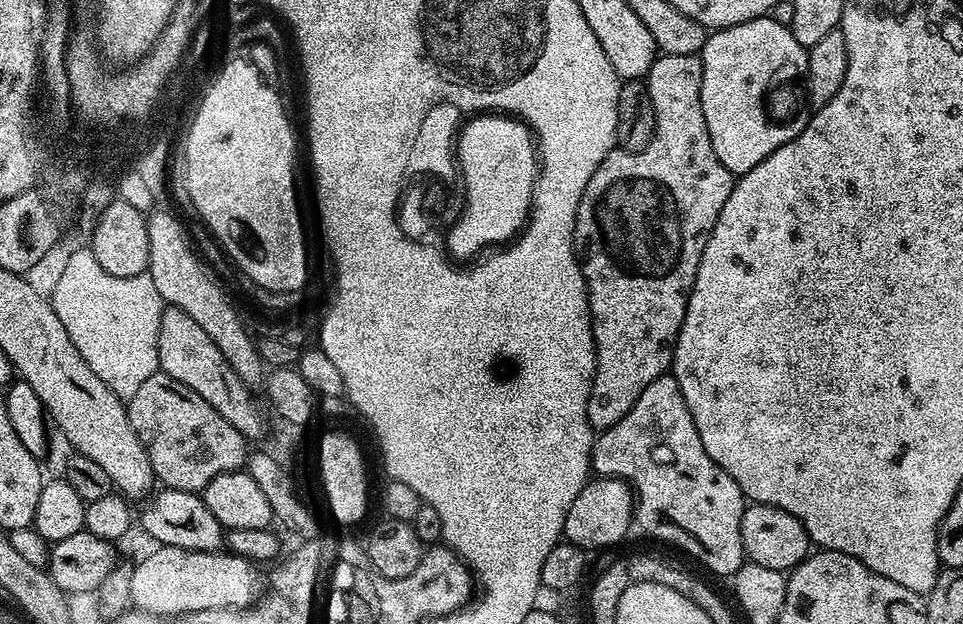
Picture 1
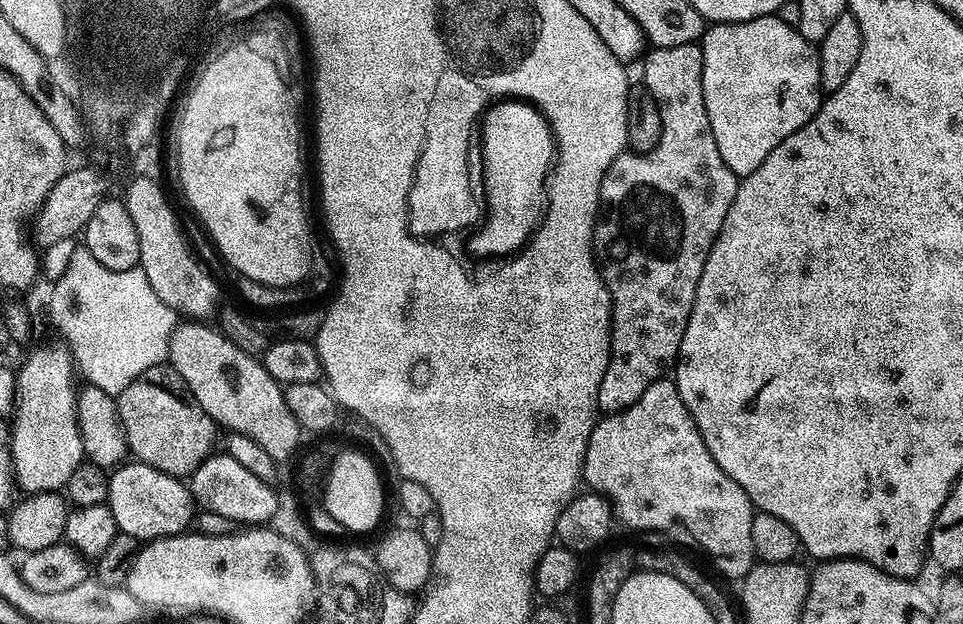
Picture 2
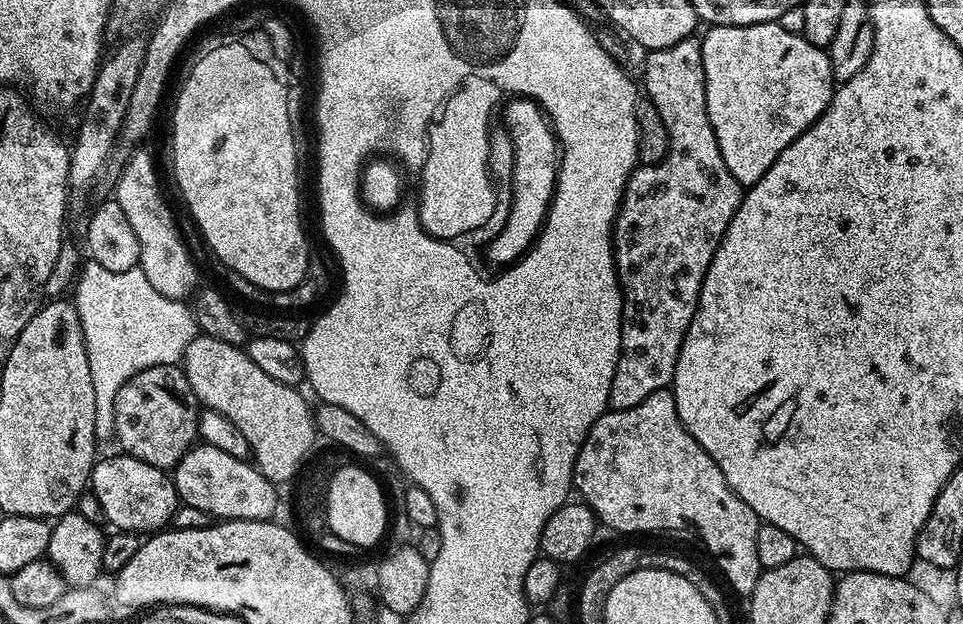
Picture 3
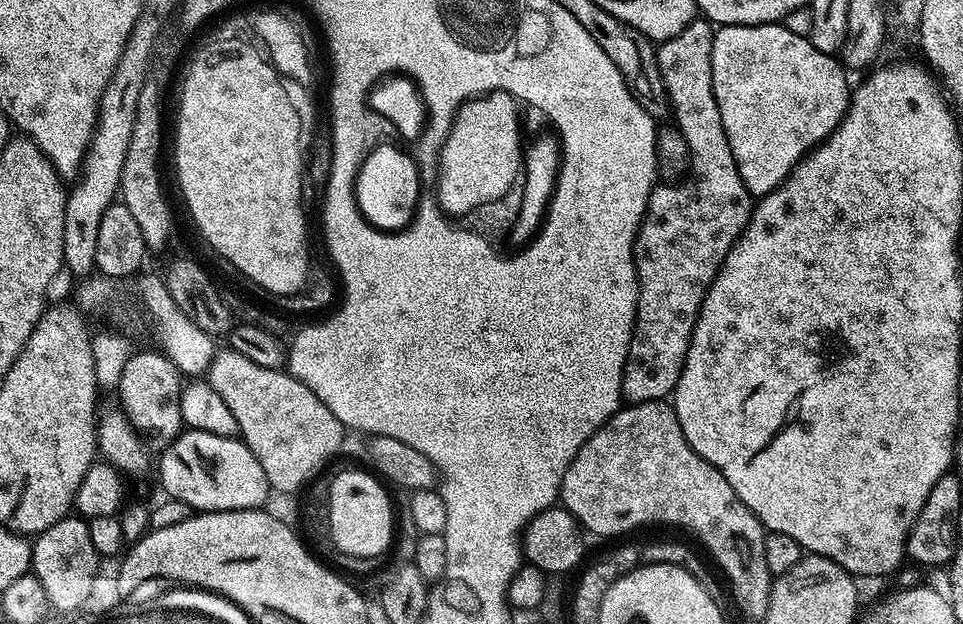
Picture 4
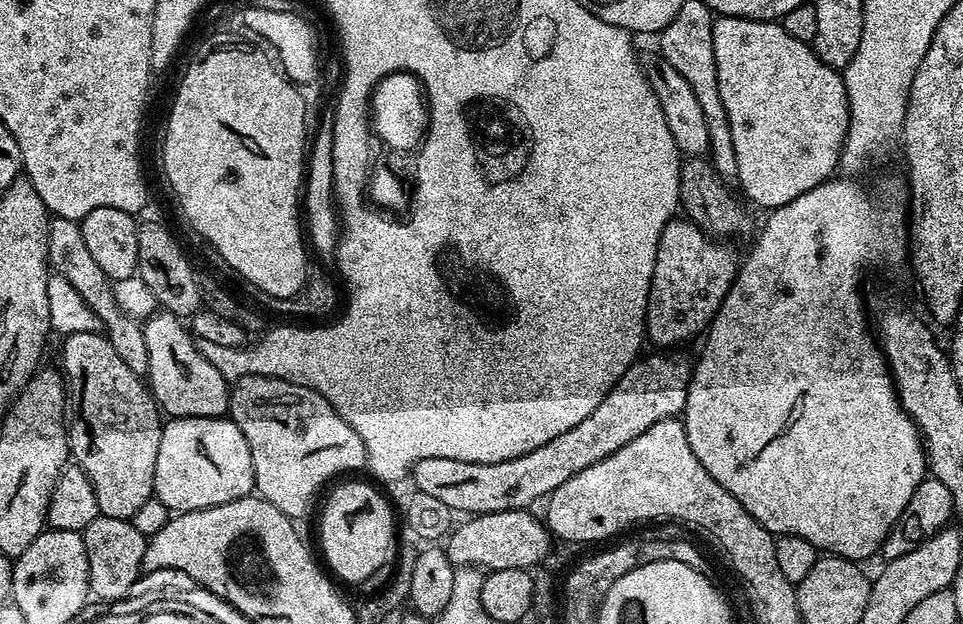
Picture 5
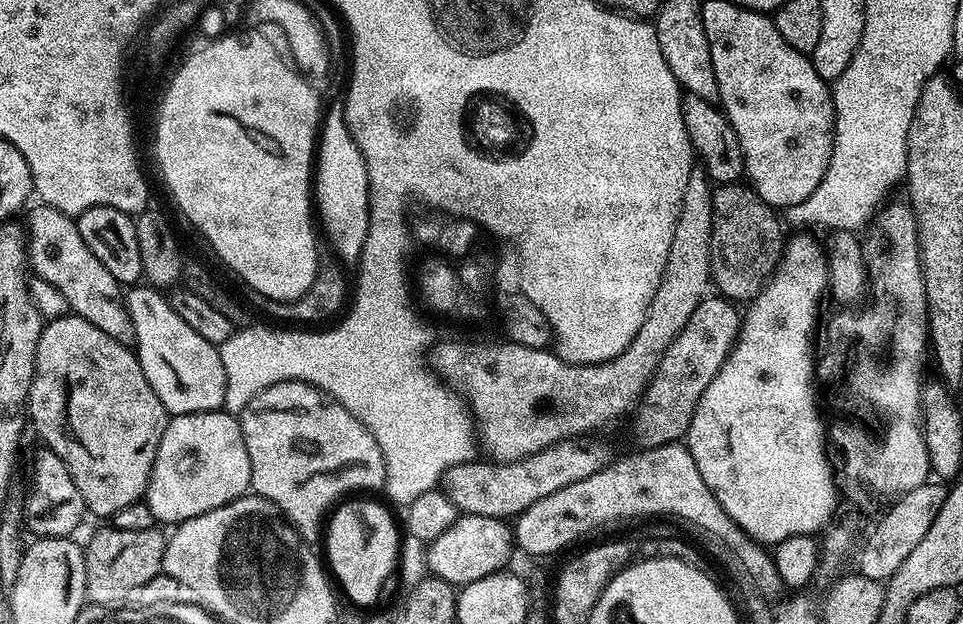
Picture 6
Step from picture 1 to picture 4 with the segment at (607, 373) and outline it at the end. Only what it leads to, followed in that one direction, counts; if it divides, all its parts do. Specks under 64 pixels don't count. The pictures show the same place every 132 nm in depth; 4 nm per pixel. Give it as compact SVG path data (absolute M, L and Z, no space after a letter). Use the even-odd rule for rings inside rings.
M697 18L690 22L690 26L686 26L686 30L682 30L682 34L674 34L674 38L663 41L656 49L658 70L662 74L670 106L674 111L675 127L686 138L686 146L690 146L692 184L661 183L653 188L648 199L648 209L644 211L644 221L640 224L640 233L636 235L634 255L640 293L636 307L636 327L630 338L628 357L624 363L624 381L620 387L623 399L633 404L664 400L675 393L702 302L714 278L720 273L726 254L744 233L754 207L754 197L746 190L738 174L738 166L734 162L726 130L722 126L722 114L718 114L718 102L714 98L713 35L713 25L703 18Z

